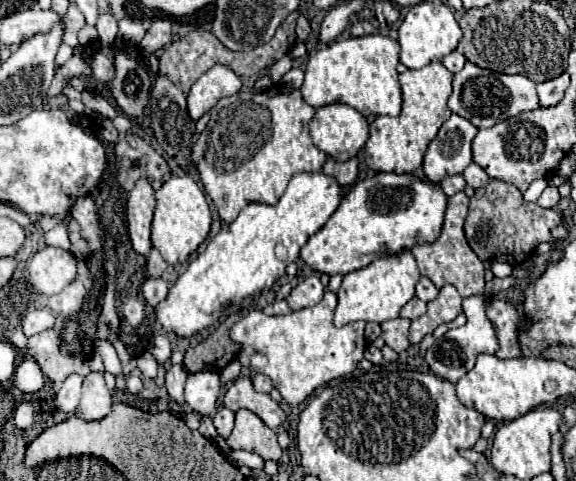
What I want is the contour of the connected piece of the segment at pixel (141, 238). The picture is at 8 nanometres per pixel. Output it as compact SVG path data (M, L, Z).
M137 181L127 199L127 225L133 249L141 255L151 251L151 219L155 209L155 191L151 181Z

